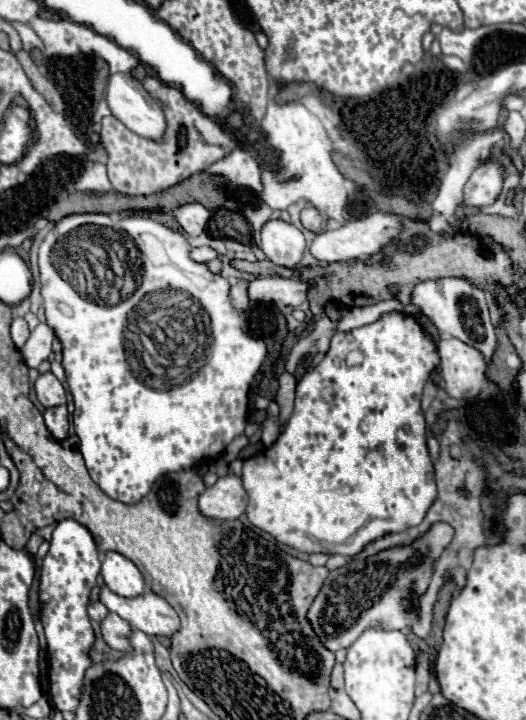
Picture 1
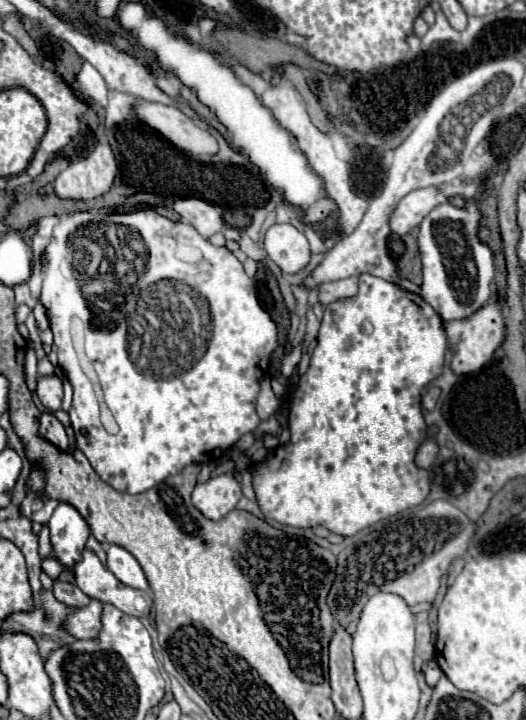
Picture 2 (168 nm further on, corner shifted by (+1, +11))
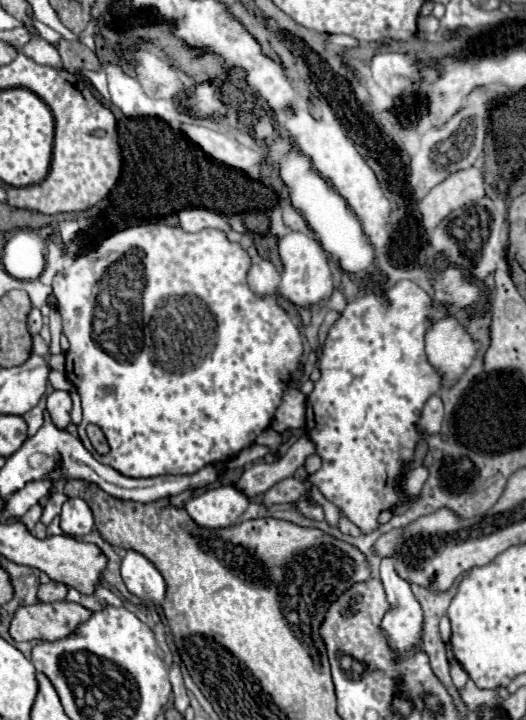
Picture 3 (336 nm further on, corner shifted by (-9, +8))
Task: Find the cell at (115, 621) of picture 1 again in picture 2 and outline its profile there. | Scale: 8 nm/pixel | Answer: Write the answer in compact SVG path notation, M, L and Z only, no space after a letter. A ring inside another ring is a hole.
M92 599L88 605L78 607L72 613L68 613L62 627L66 633L70 633L76 639L90 639L102 627L100 613L102 613L102 603Z

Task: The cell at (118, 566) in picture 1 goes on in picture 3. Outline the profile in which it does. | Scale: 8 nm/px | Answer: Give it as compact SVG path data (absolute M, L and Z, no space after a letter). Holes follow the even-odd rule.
M128 550L122 558L122 580L126 588L136 594L140 600L146 602L160 602L166 592L166 584L162 574L156 570L156 566L138 554L136 550Z

